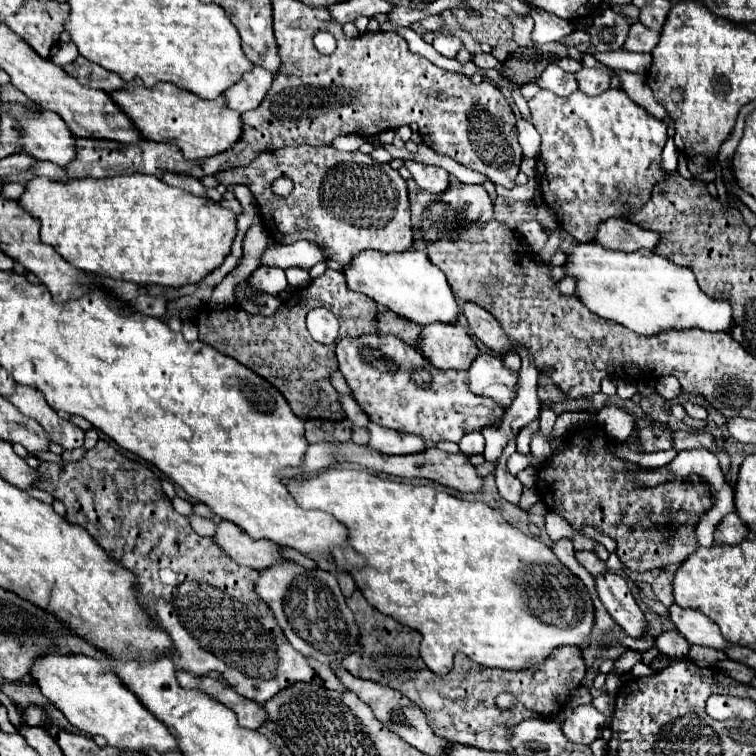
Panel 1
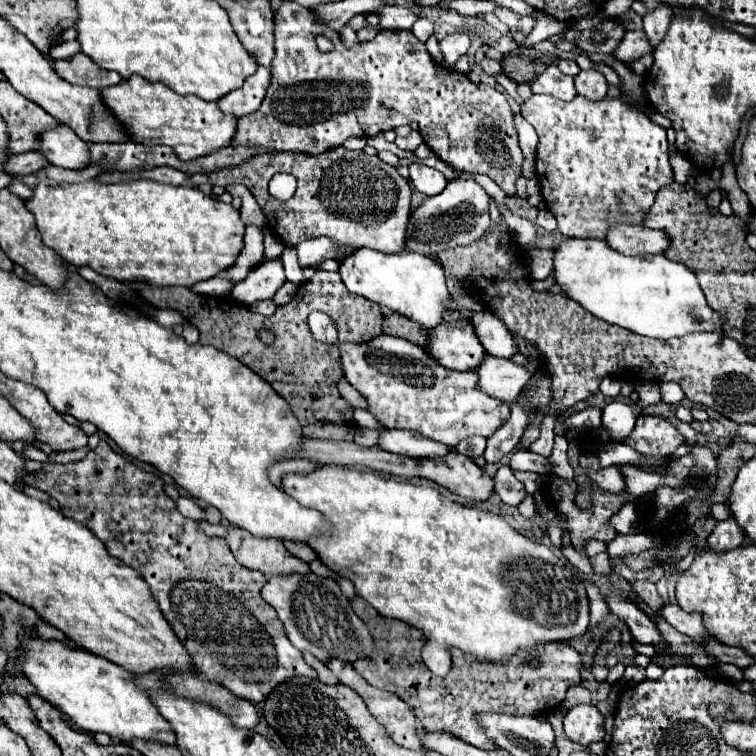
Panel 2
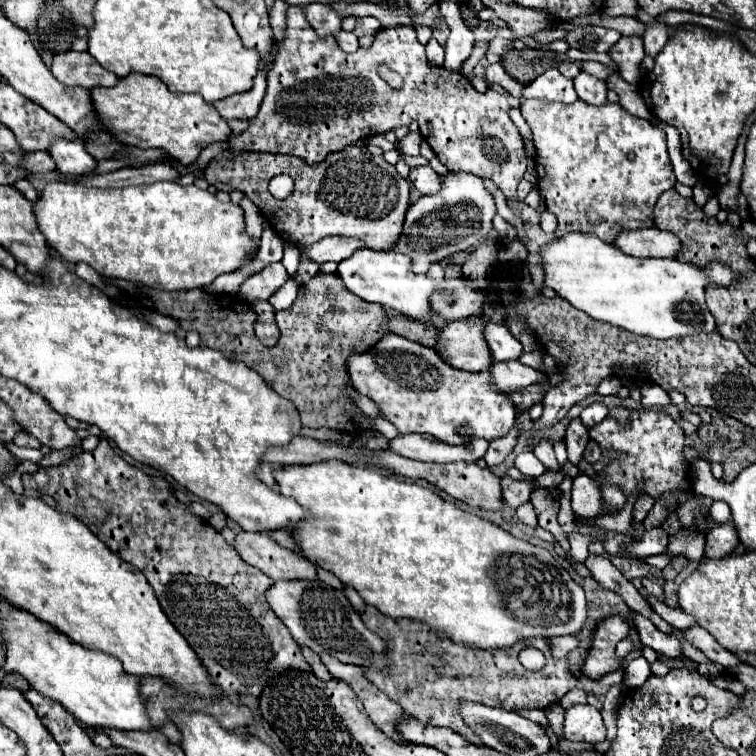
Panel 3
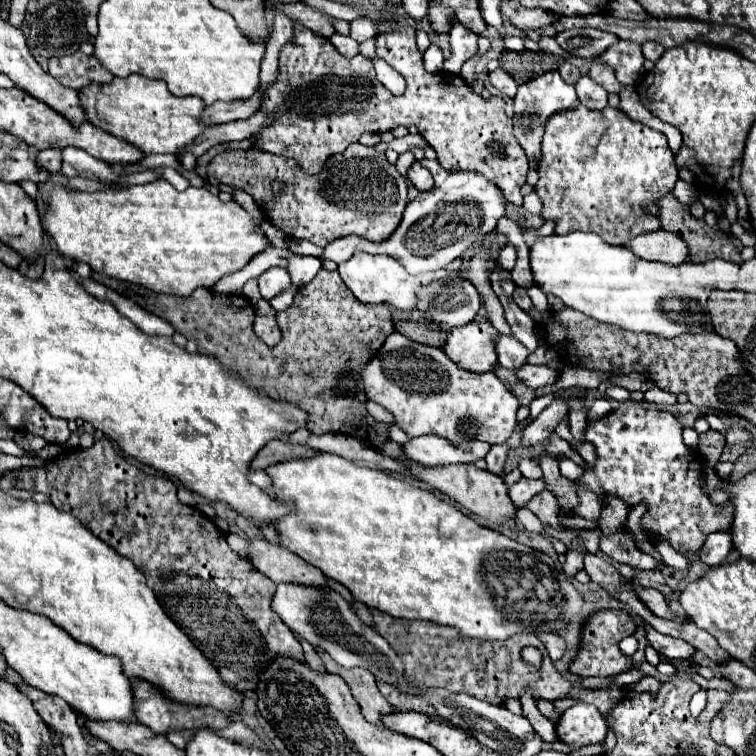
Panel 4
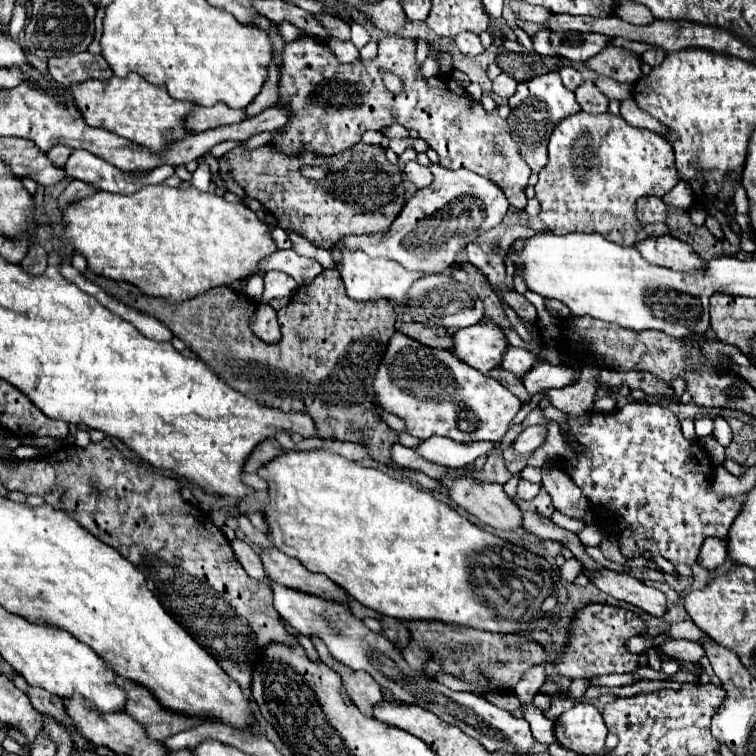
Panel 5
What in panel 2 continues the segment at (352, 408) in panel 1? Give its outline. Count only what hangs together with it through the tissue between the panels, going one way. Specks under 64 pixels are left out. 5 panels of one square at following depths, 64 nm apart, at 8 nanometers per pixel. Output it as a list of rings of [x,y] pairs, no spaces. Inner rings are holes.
[[[354,408],[354,422],[360,428],[382,428],[382,424],[378,424],[378,420],[368,410],[362,408]]]

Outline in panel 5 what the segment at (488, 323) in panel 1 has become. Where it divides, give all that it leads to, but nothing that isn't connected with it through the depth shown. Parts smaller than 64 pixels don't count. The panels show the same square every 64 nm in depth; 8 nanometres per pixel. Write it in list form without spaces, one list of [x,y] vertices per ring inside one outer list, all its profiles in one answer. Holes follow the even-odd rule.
[[[512,344],[506,346],[506,352],[502,356],[502,368],[510,370],[518,378],[522,378],[534,364],[536,364],[536,356],[530,350],[516,348]]]

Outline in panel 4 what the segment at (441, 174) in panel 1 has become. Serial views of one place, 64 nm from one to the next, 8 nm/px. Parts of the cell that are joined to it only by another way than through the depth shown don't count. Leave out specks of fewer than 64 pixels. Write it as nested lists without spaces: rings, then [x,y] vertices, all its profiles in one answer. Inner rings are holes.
[[[414,162],[408,170],[408,180],[420,190],[420,192],[428,192],[434,188],[434,178],[430,174],[428,168],[422,168],[418,162]]]

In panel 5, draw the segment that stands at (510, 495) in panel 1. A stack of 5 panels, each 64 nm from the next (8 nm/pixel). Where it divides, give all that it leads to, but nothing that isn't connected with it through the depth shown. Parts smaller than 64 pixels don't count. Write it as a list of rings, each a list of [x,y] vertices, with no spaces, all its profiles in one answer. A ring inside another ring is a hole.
[[[520,478],[520,484],[518,484],[518,498],[522,498],[522,500],[532,500],[532,498],[540,492],[540,488],[542,488],[540,484],[532,484],[532,482]]]

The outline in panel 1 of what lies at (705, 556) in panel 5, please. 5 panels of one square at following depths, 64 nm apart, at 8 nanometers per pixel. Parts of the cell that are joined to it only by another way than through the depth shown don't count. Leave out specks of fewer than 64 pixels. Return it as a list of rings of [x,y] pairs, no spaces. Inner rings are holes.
[[[736,512],[726,514],[714,532],[716,544],[738,544],[750,536],[750,528],[740,520]]]

